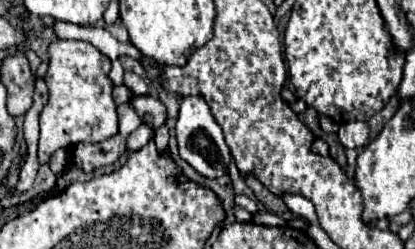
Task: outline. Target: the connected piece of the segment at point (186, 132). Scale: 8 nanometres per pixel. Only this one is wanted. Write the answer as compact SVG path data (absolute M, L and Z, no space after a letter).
M196 95L196 97L186 97L182 101L178 123L176 123L176 137L178 137L180 157L184 161L188 161L202 177L214 179L214 177L222 177L224 173L228 173L228 165L232 161L232 155L230 155L230 149L226 147L222 129L214 121L204 97Z

